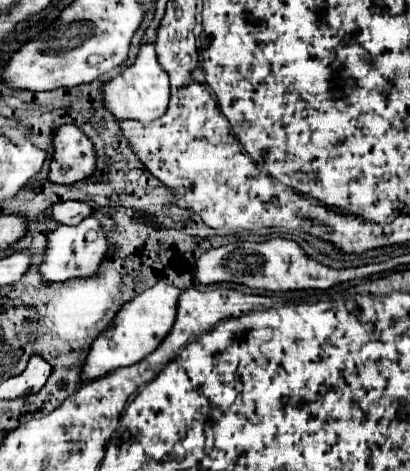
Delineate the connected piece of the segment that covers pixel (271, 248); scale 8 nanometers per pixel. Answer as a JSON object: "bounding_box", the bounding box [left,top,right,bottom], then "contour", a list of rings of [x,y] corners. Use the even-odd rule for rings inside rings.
{"bounding_box":[195,238,389,292],"contour":[[[271,238],[265,242],[235,242],[227,244],[215,250],[205,252],[195,266],[195,278],[201,284],[221,284],[221,282],[233,282],[233,284],[245,284],[249,288],[261,288],[261,290],[275,290],[275,292],[287,292],[287,290],[327,290],[339,282],[347,282],[353,278],[365,278],[379,272],[389,270],[387,264],[369,264],[361,268],[347,268],[347,270],[333,270],[327,268],[303,254],[303,250],[287,238]]]}

